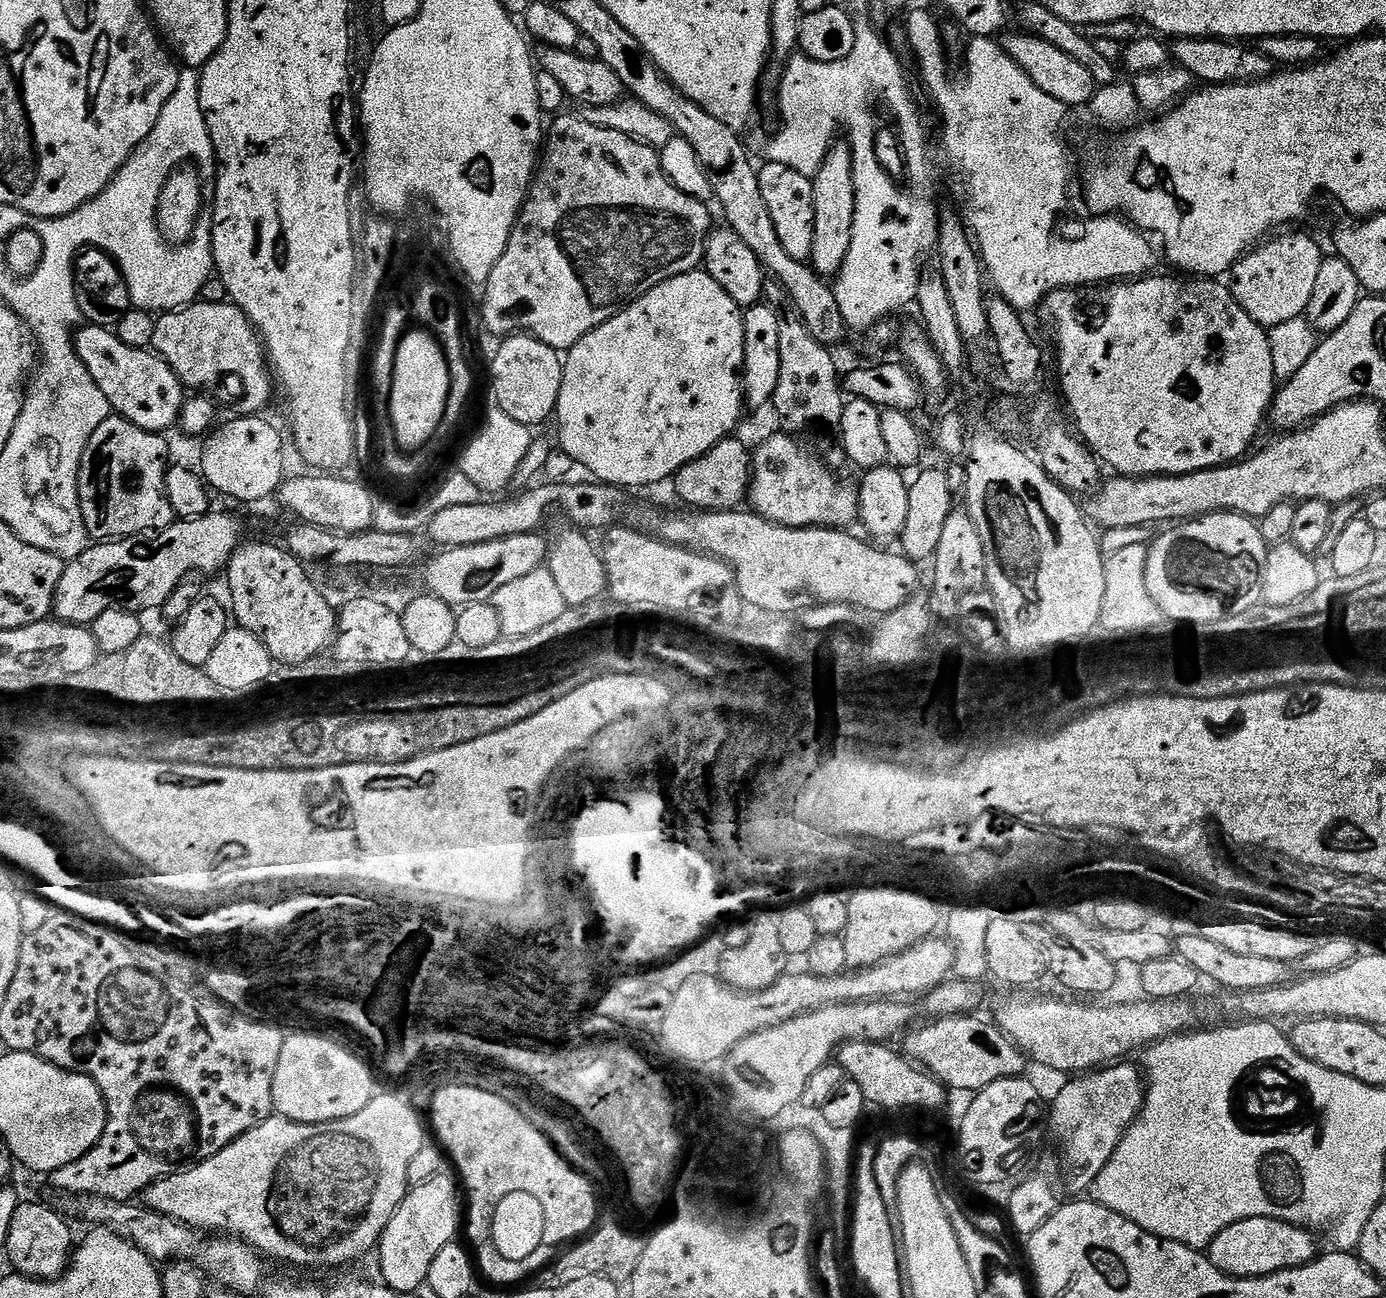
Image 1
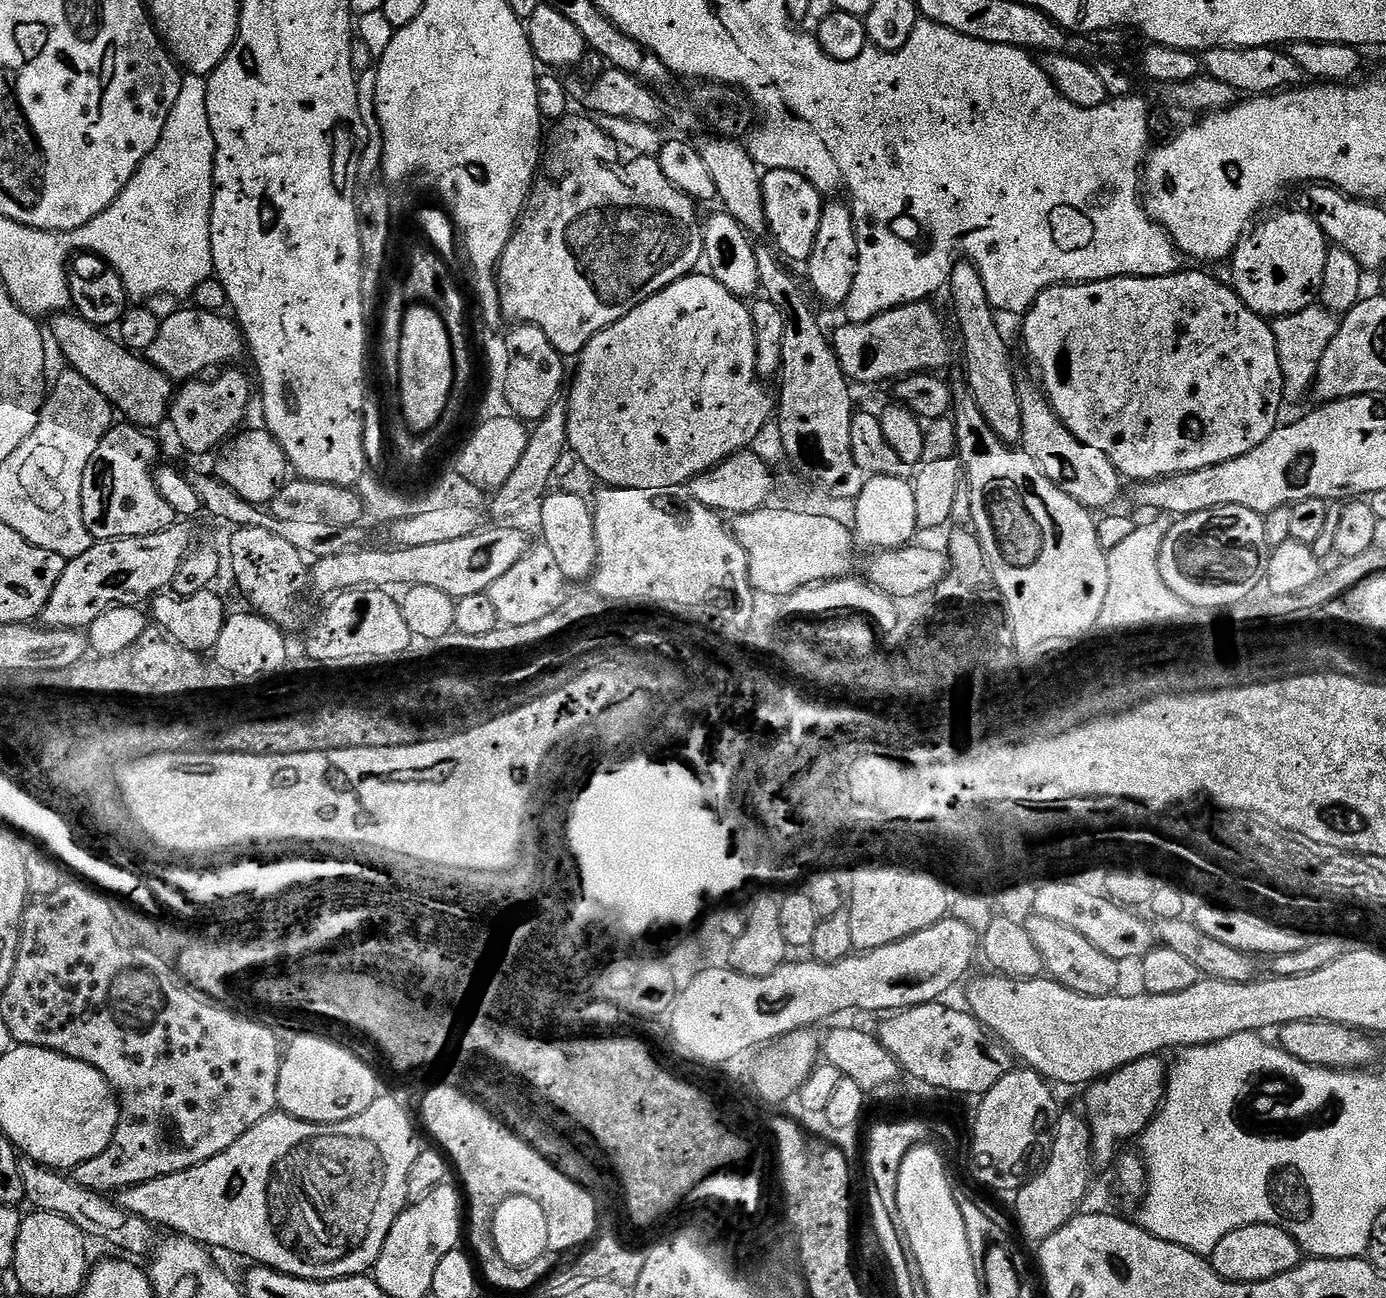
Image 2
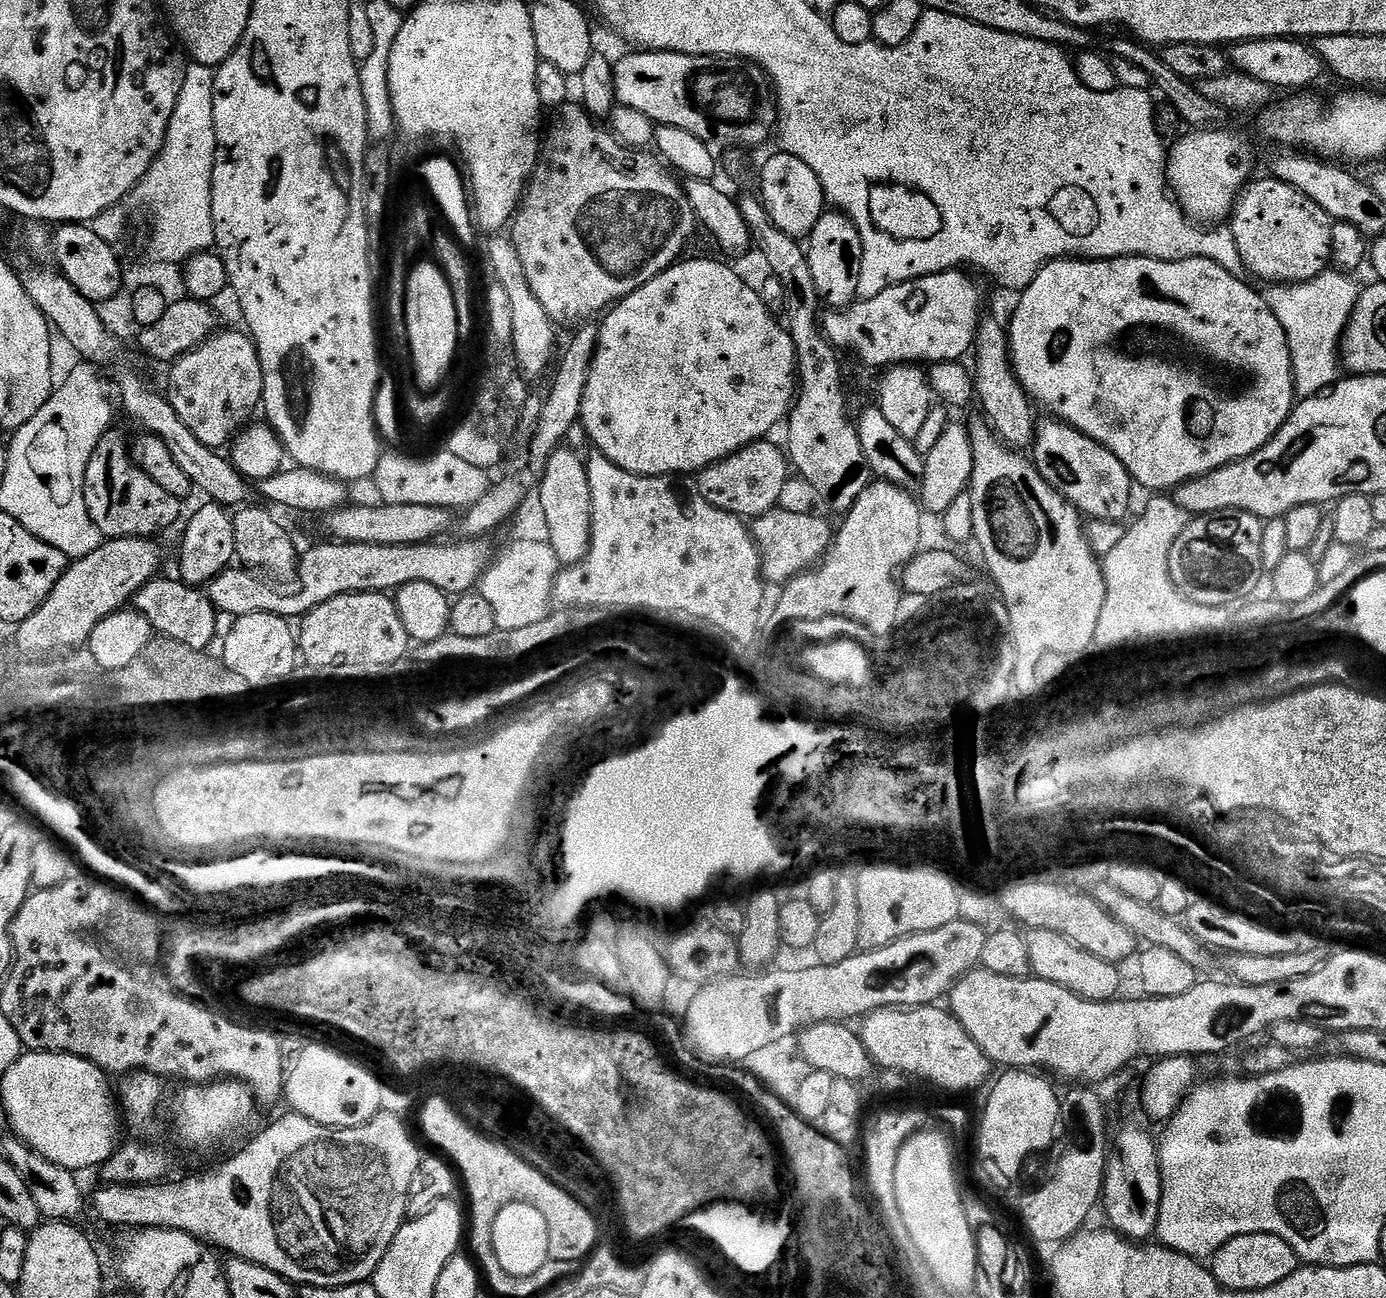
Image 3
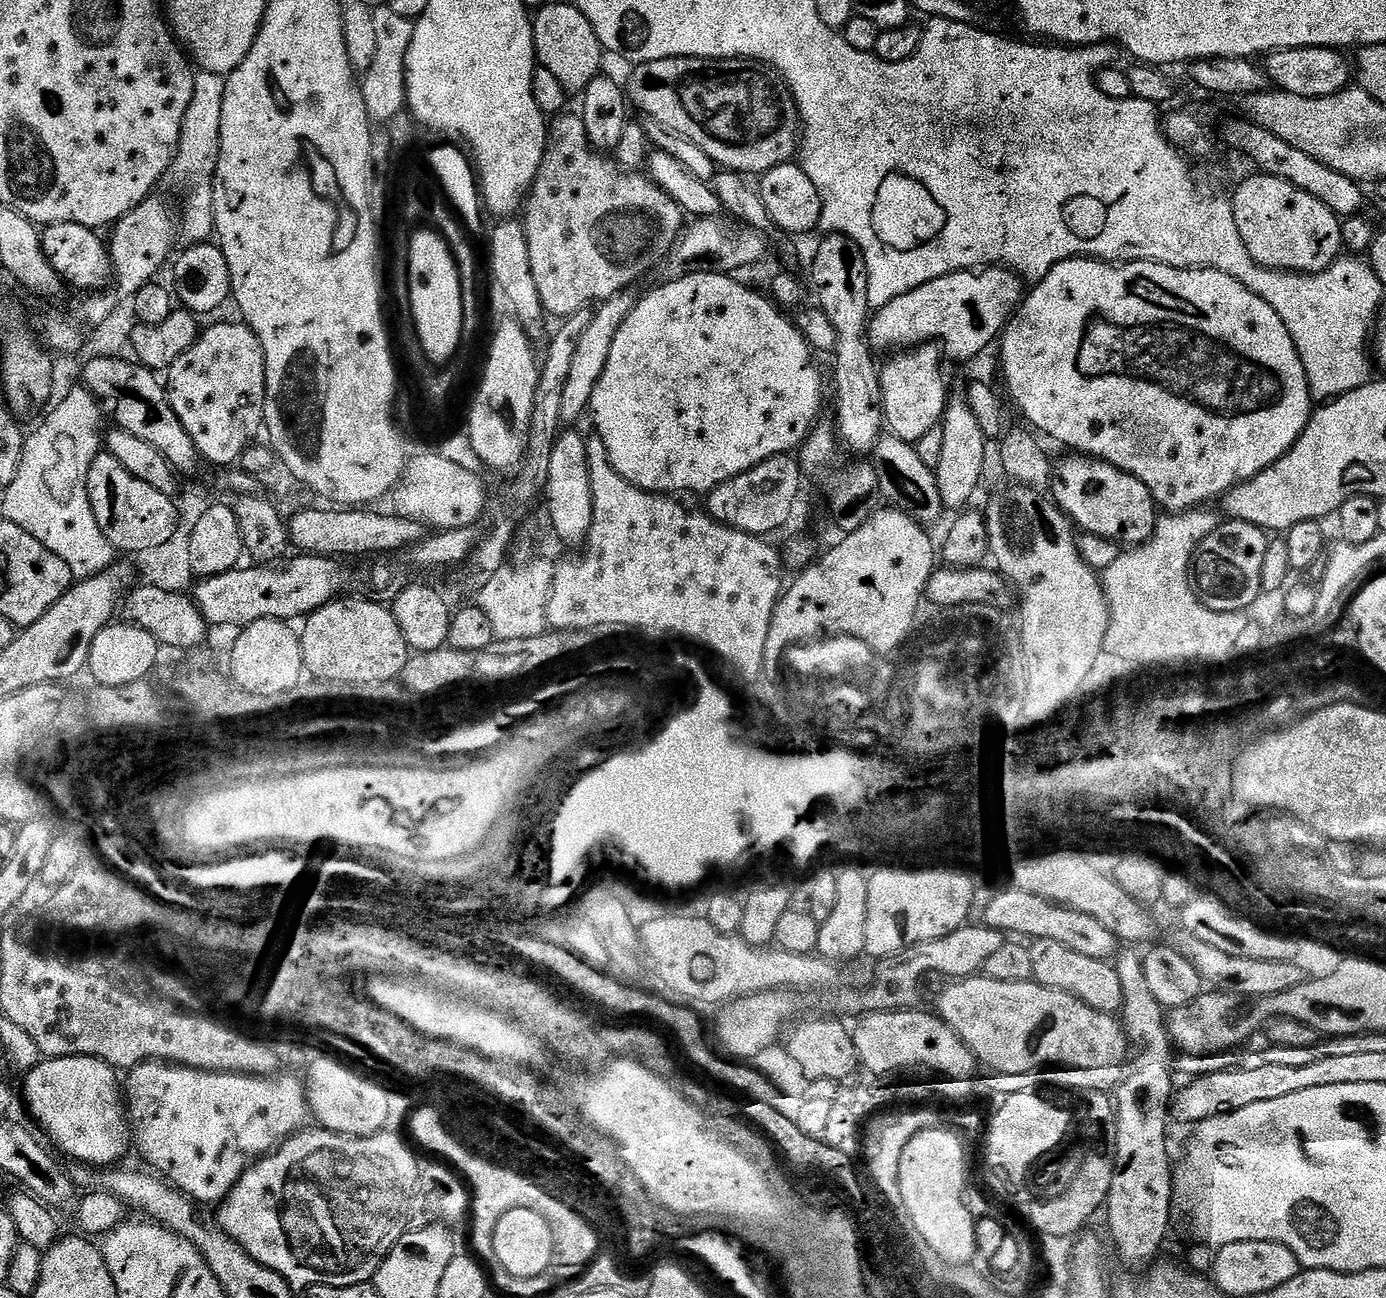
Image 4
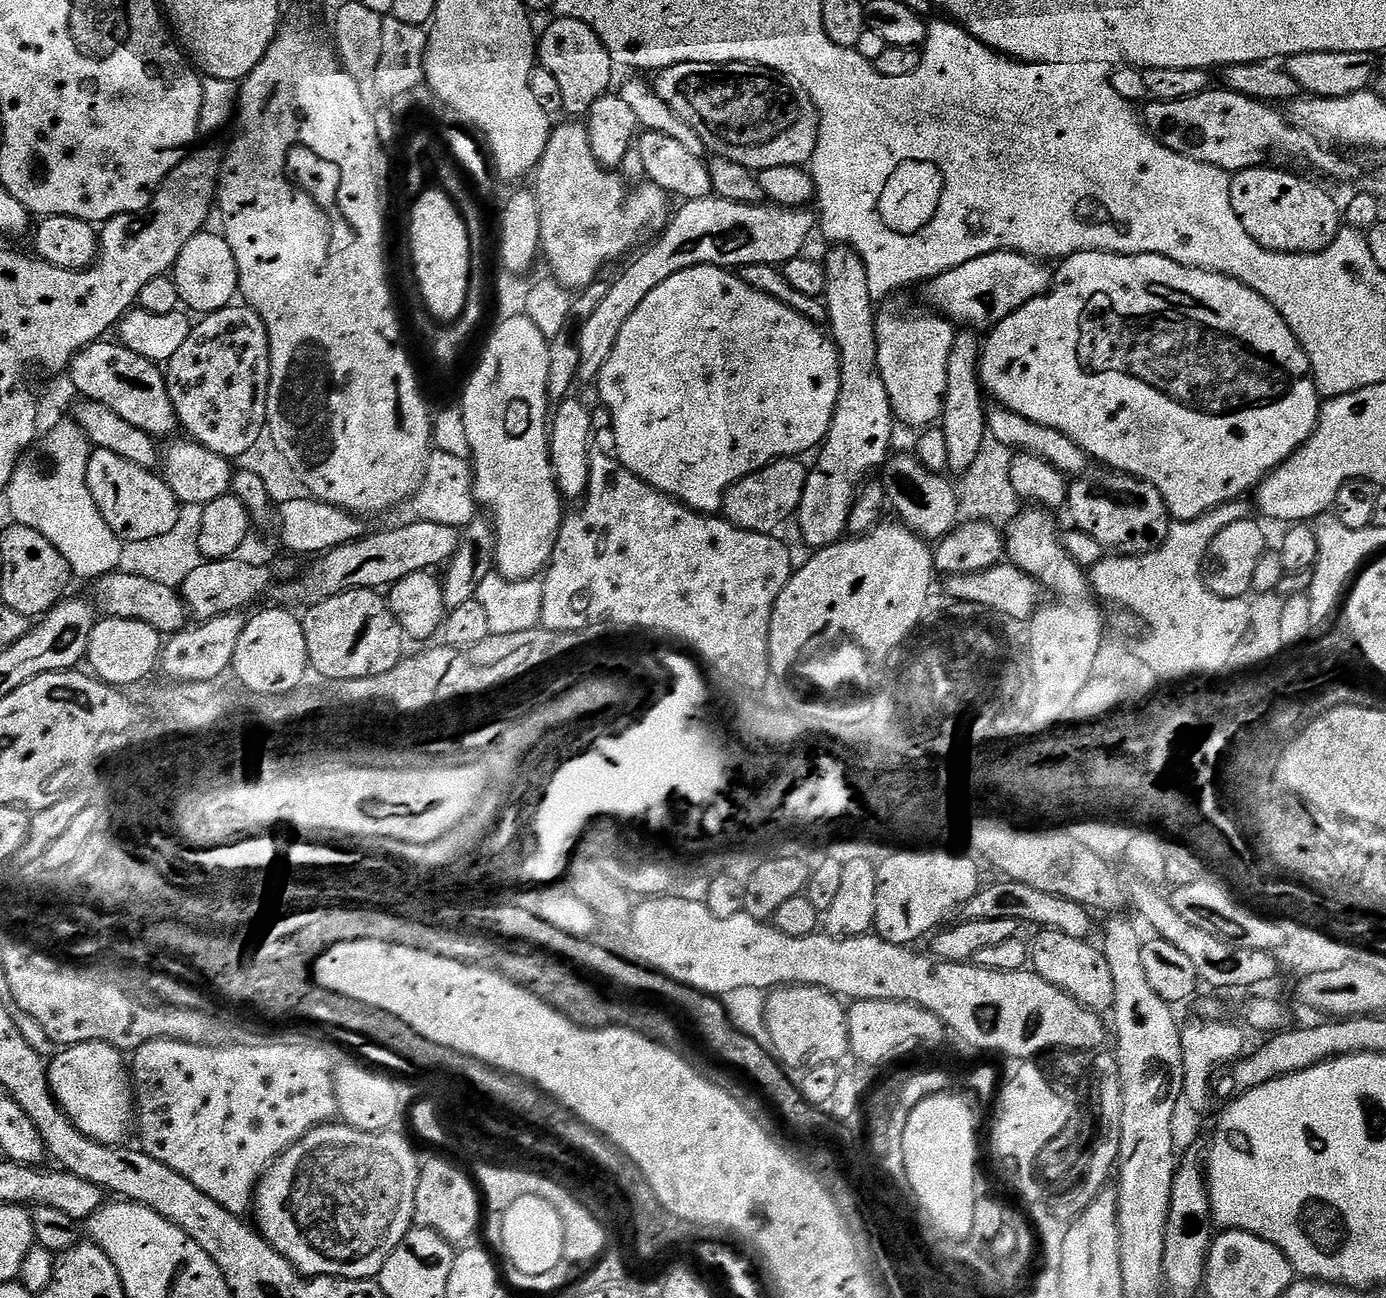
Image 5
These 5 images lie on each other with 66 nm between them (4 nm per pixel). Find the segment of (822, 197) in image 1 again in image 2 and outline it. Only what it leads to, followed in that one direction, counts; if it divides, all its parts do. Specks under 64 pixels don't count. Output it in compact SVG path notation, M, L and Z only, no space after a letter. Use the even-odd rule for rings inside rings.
M829 199L825 203L822 222L818 222L818 238L814 242L812 256L806 262L809 276L807 279L810 281L811 291L817 297L820 295L826 303L836 304L836 306L843 305L852 292L854 278L858 274L858 254L860 253L852 209L843 199L841 200Z

